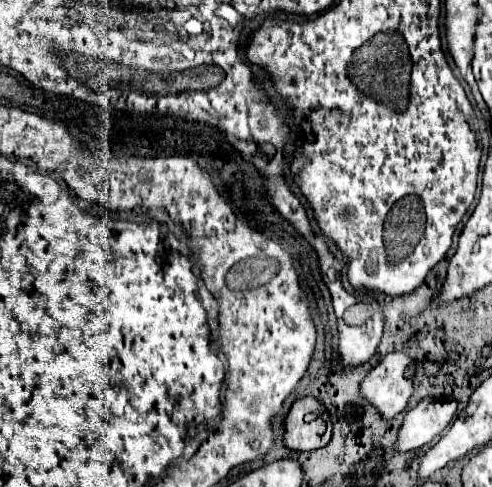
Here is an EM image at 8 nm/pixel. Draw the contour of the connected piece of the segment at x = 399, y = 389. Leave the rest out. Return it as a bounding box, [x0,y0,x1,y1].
[359,352,415,420]

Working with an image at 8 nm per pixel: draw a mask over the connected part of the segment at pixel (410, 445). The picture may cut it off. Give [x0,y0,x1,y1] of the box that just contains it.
[395,398,457,452]

